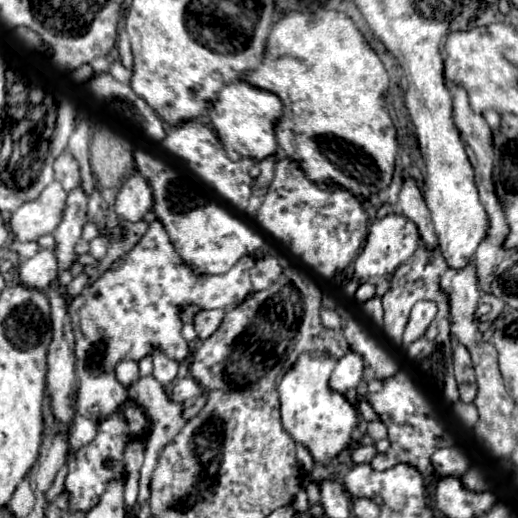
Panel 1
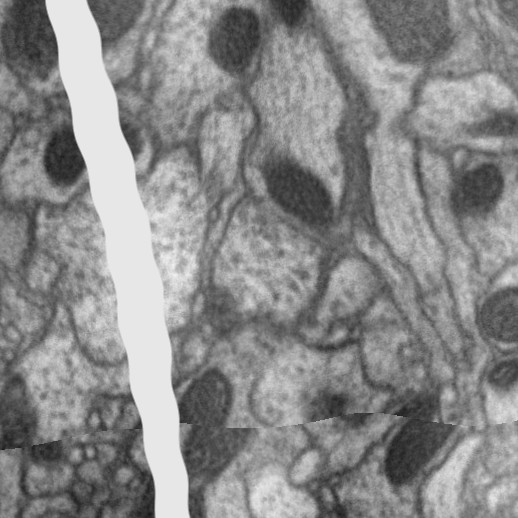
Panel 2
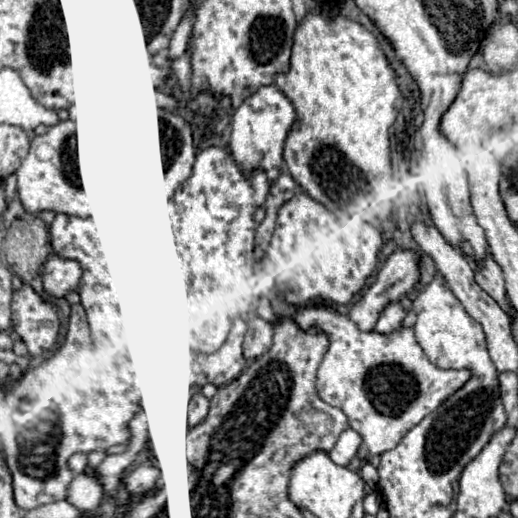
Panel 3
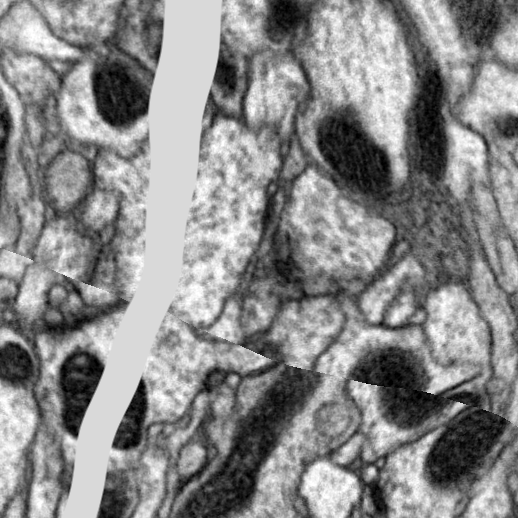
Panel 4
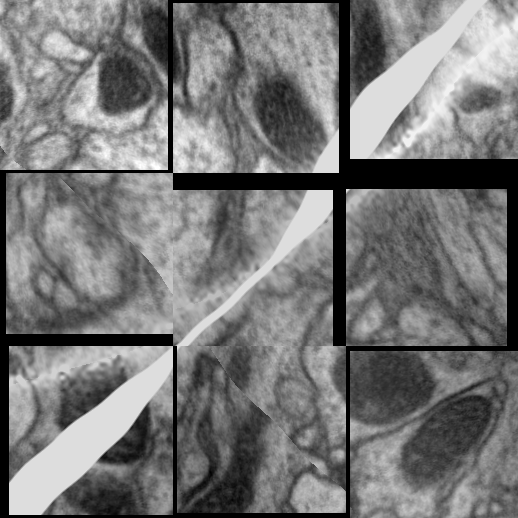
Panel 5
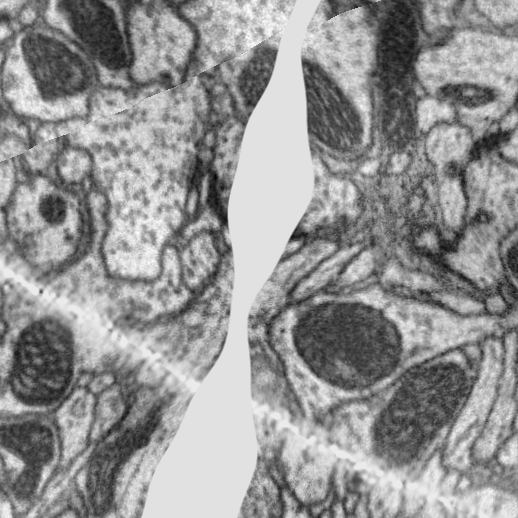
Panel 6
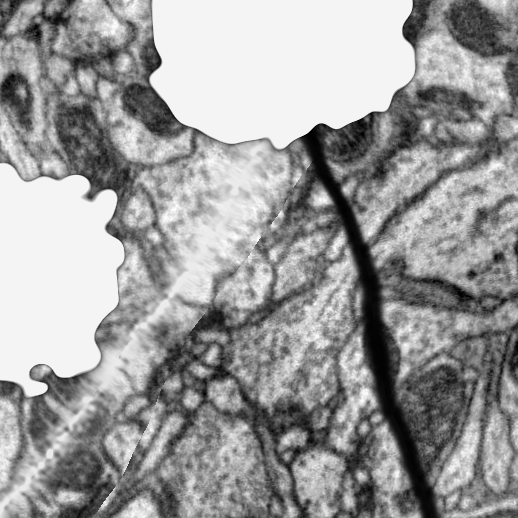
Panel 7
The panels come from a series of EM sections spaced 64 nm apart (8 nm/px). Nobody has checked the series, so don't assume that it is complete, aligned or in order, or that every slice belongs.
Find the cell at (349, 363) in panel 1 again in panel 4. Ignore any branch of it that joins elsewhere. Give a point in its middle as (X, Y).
(347, 453)

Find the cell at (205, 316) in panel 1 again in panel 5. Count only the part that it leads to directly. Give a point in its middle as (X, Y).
(222, 411)

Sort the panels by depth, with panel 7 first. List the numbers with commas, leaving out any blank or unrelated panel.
7, 6, 5, 4, 3, 2, 1

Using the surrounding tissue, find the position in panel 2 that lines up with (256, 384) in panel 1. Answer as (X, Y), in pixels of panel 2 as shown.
(221, 470)

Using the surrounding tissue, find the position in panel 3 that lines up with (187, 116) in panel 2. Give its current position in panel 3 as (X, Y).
(218, 119)

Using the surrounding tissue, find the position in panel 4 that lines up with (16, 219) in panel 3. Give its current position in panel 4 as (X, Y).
(58, 154)

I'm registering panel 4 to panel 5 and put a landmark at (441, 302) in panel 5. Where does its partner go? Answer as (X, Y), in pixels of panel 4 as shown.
(467, 287)

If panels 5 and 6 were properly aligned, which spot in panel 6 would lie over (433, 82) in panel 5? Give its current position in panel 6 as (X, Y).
(449, 63)

